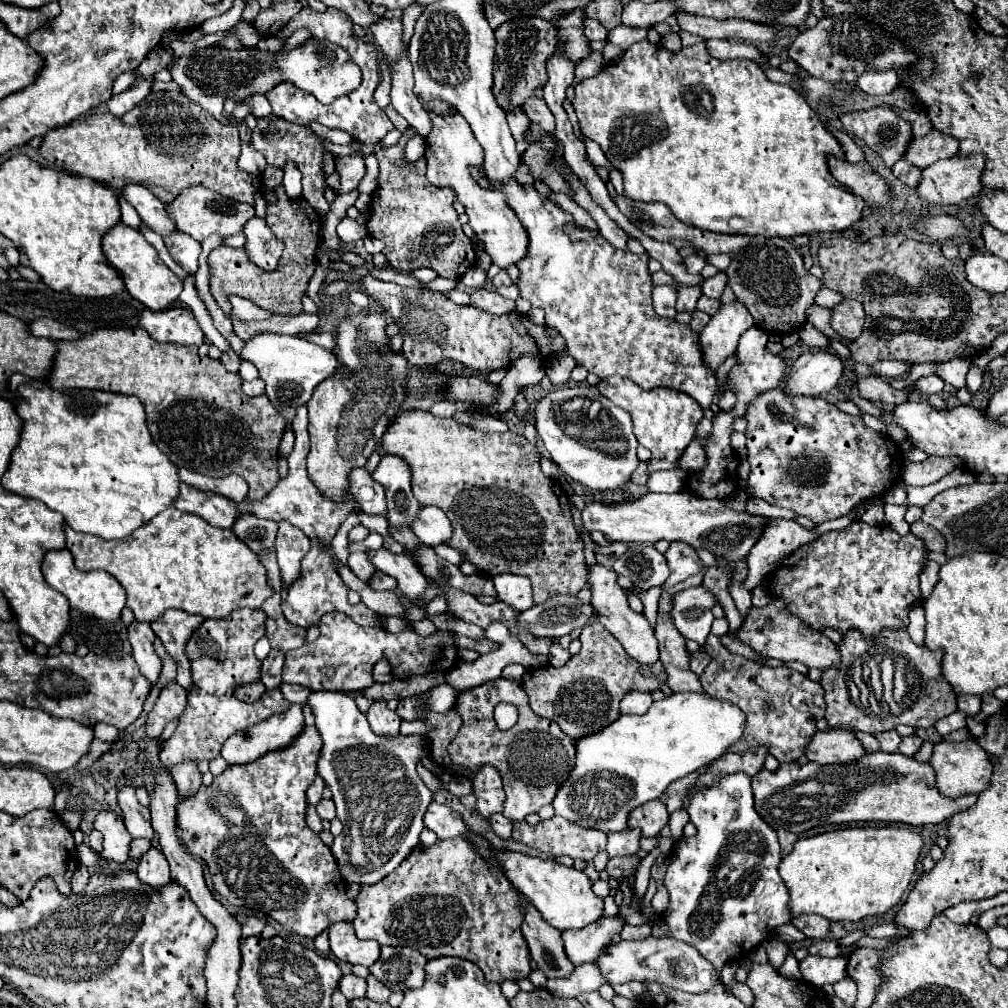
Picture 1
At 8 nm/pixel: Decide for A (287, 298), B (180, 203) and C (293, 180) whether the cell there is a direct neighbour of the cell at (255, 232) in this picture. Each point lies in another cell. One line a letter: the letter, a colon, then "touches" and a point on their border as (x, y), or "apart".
A: touches (256, 263)
B: touches (248, 220)
C: apart

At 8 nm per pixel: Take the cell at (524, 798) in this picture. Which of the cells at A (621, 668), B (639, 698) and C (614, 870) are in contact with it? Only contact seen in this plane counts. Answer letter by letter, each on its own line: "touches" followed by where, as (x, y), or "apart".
A: touches (542, 716)
B: apart
C: apart

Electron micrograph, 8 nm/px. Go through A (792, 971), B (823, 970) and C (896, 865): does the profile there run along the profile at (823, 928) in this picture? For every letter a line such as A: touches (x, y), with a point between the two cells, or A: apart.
A: apart
B: apart
C: touches (813, 913)

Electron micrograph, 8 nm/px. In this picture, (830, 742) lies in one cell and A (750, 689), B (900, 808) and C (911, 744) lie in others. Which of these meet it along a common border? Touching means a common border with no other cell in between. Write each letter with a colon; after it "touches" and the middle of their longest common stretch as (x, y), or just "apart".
A: touches (810, 742)
B: touches (838, 763)
C: apart

